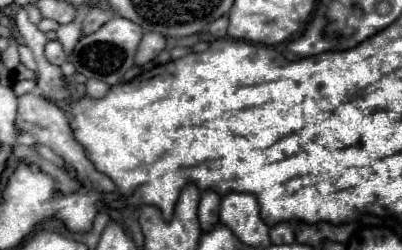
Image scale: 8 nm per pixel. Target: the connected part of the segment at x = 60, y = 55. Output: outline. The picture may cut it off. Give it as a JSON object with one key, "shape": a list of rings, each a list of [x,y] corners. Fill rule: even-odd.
{"shape":[[[49,41],[49,43],[45,45],[45,57],[47,57],[49,63],[53,63],[53,65],[63,65],[63,61],[67,59],[67,55],[63,53],[59,41]]]}

